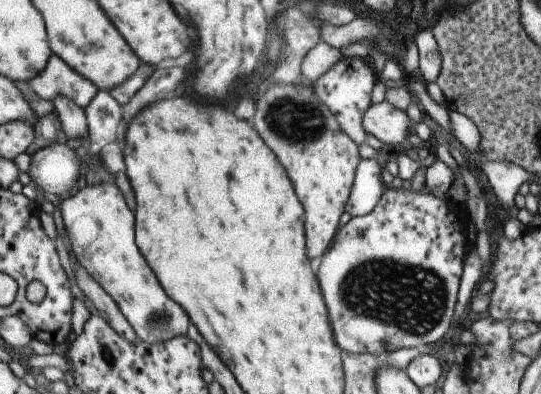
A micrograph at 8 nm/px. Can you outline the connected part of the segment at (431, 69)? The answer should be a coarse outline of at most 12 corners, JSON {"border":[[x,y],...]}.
{"border":[[428,29],[414,37],[420,78],[435,82],[441,57]]}

